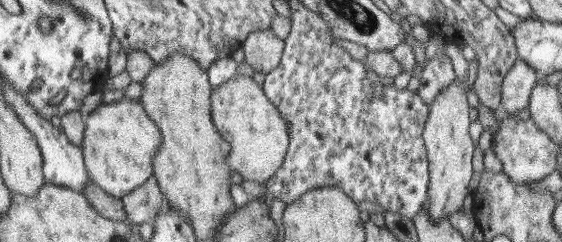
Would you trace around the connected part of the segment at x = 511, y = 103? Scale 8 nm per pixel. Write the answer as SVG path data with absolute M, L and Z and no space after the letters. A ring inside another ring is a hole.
M517 59L511 71L504 77L502 113L514 115L530 105L533 88L540 78L539 73L523 60Z

